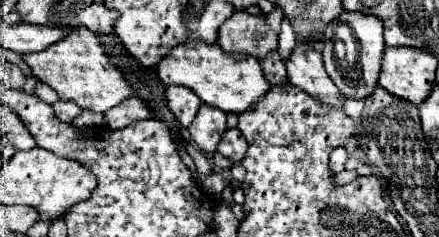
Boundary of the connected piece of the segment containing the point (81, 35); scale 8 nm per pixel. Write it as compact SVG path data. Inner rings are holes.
M67 26L65 36L57 44L51 44L49 48L37 54L33 52L23 60L31 66L37 80L49 84L59 94L61 100L73 100L81 108L93 112L105 112L133 94L129 84L123 80L121 72L117 72L117 68L107 60L99 46L97 36L89 32L89 28Z

